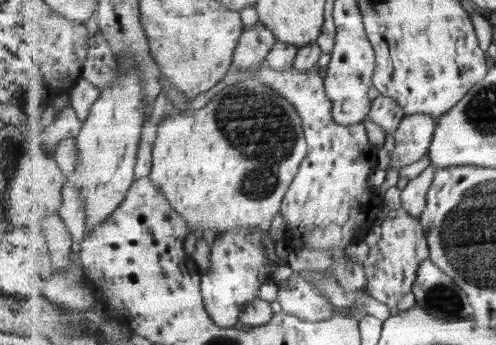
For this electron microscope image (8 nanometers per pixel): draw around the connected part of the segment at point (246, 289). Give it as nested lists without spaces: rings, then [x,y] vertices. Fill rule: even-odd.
[[[259,226],[239,227],[216,234],[212,241],[211,268],[202,276],[202,295],[205,310],[220,327],[235,326],[240,322],[245,305],[259,298],[261,286],[267,280],[267,245]],[[209,306],[241,306],[241,308],[207,308]]]

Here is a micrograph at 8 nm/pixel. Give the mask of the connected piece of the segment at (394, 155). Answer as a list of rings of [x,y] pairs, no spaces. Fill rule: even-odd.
[[[415,113],[406,115],[393,133],[394,148],[389,152],[391,170],[401,170],[423,156],[427,156],[436,131],[433,115]]]

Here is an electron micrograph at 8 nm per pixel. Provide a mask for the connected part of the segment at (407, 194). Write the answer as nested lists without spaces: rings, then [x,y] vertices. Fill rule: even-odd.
[[[428,166],[422,173],[408,181],[400,195],[401,204],[412,217],[420,217],[426,209],[427,193],[431,188],[437,168]]]

